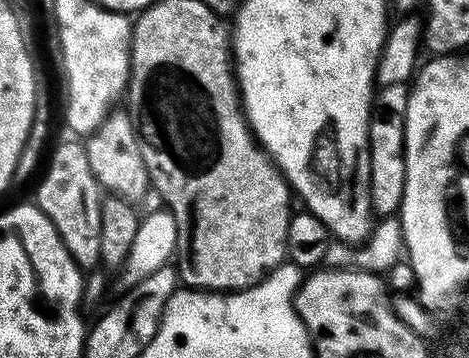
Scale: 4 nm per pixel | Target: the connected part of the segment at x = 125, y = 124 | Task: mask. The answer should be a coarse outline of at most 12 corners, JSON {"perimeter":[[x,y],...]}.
{"perimeter":[[129,111],[85,137],[99,189],[138,202],[151,191]]}

